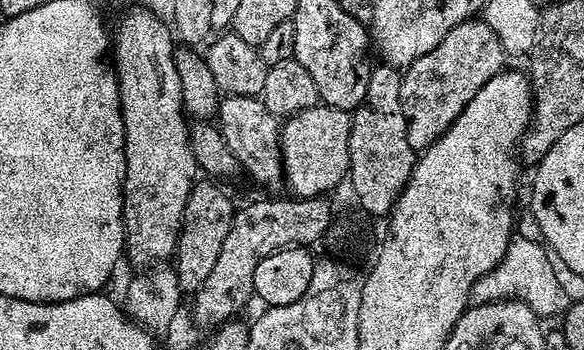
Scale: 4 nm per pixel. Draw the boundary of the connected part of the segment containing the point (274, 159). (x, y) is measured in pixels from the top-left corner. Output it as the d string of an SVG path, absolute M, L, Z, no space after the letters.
M222 95L215 117L217 129L221 132L227 150L231 150L234 160L242 169L249 171L249 176L257 184L270 188L270 193L277 194L283 188L285 168L281 165L281 129L278 117L267 110L264 100L255 96Z

